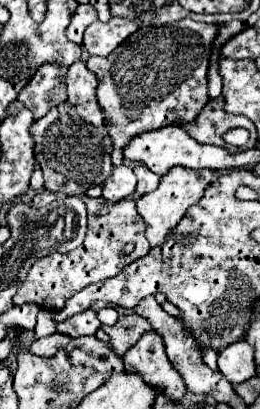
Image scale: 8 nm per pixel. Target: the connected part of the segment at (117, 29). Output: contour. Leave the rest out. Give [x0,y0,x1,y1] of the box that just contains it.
[83,17,139,57]

